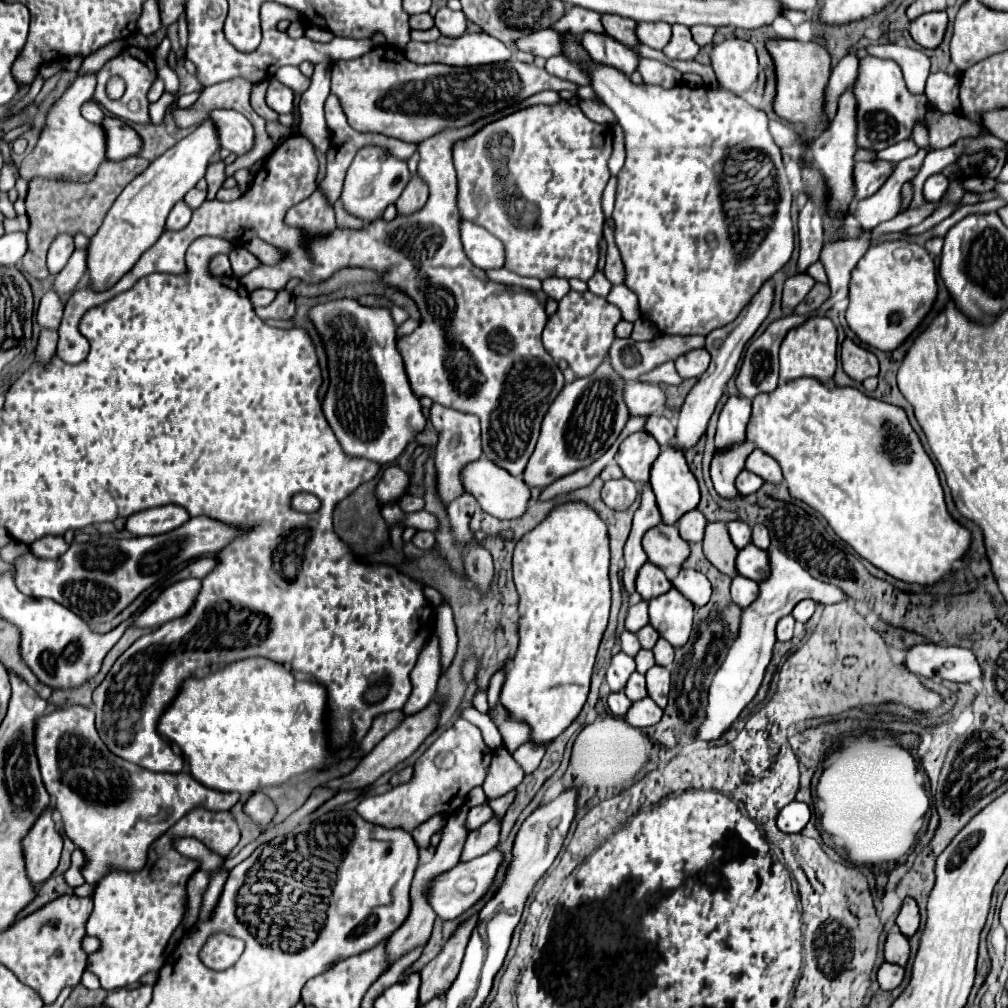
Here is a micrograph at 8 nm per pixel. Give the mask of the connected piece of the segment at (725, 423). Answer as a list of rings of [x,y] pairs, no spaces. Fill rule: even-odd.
[[[730,396],[724,404],[716,430],[716,452],[734,448],[746,440],[746,422],[750,418],[750,400],[742,396]]]

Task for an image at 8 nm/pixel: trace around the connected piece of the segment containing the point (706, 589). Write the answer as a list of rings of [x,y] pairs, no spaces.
[[[680,570],[680,574],[672,580],[674,588],[680,590],[694,606],[704,606],[708,604],[710,596],[712,596],[712,588],[710,582],[704,574],[696,572],[696,570]]]

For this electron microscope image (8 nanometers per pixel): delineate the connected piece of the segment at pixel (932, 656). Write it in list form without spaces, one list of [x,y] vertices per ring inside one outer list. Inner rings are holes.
[[[920,644],[906,652],[904,662],[924,678],[936,678],[938,674],[950,682],[980,682],[984,676],[974,652],[958,646],[942,648],[936,644]]]

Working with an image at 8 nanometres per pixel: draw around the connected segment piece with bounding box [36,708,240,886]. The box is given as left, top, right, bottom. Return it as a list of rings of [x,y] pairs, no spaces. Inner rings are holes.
[[[66,708],[38,718],[36,754],[44,786],[62,814],[64,830],[86,854],[84,878],[92,886],[114,870],[142,870],[150,844],[192,808],[222,812],[240,800],[236,792],[204,788],[186,772],[150,772],[112,754],[100,740],[88,708]]]

